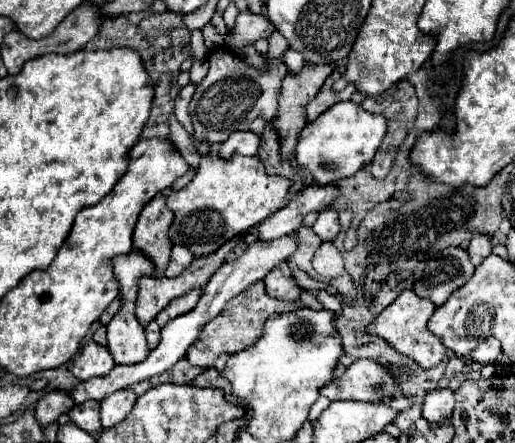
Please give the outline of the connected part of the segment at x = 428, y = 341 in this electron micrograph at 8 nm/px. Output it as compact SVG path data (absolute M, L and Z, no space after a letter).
M412 290L402 292L394 304L390 304L388 308L382 310L382 314L366 328L370 334L376 334L380 338L384 338L390 346L394 346L398 352L414 358L422 368L434 368L436 364L440 364L440 360L446 354L446 346L442 344L442 340L438 340L438 336L434 336L428 330L428 320L432 316L432 312L436 310L434 302L430 300L422 300L418 294L414 294Z

